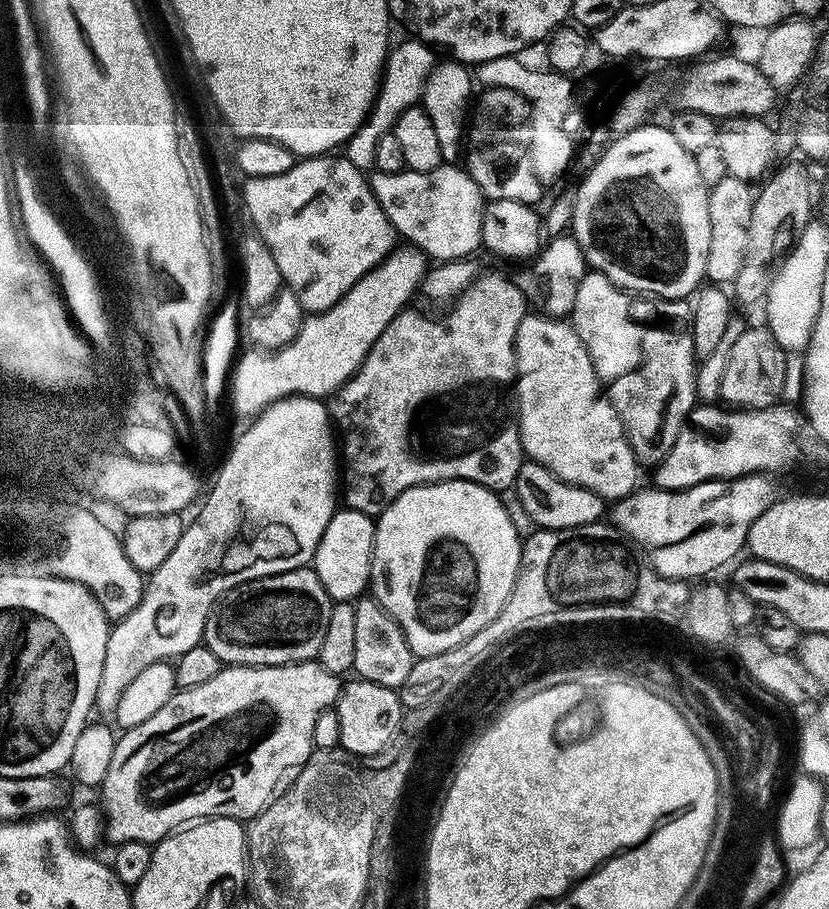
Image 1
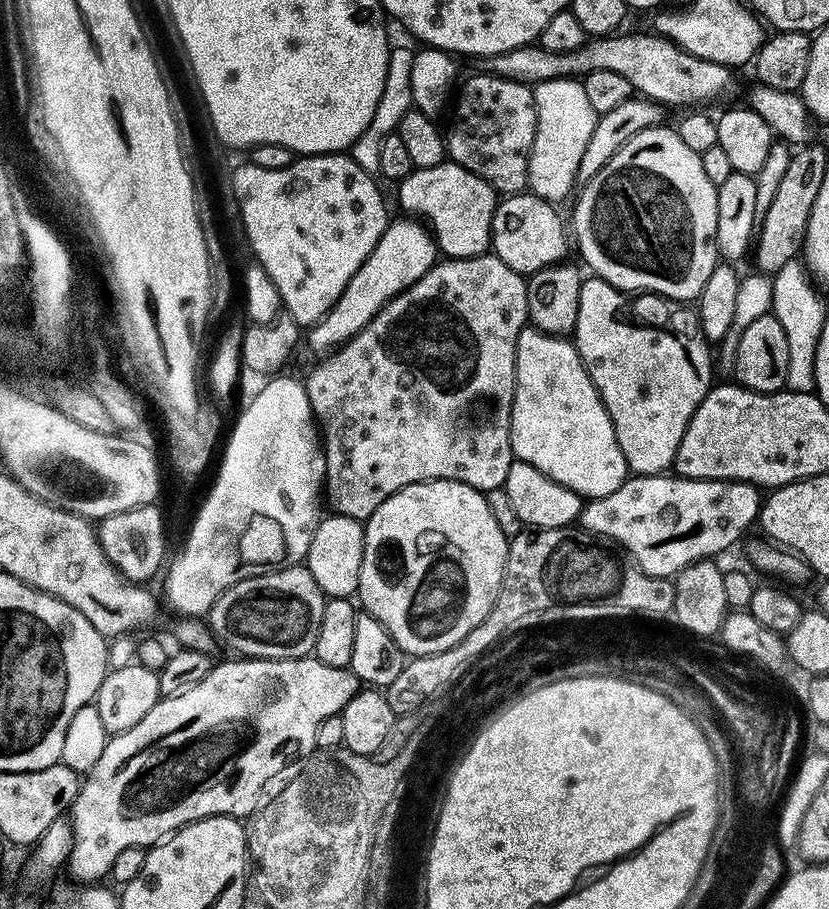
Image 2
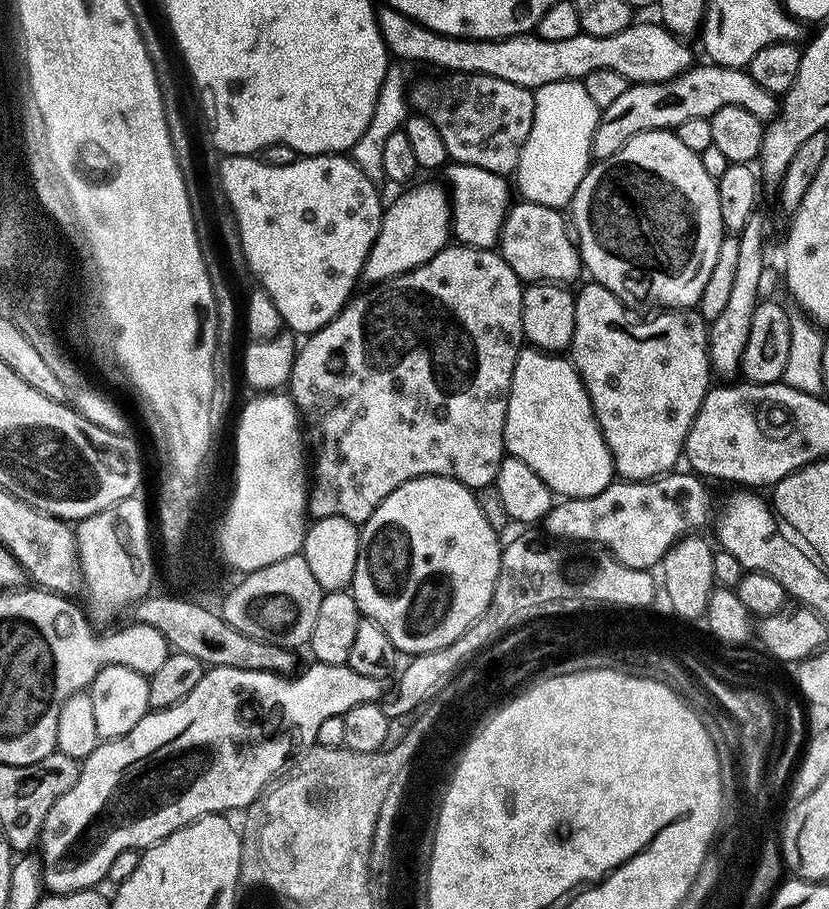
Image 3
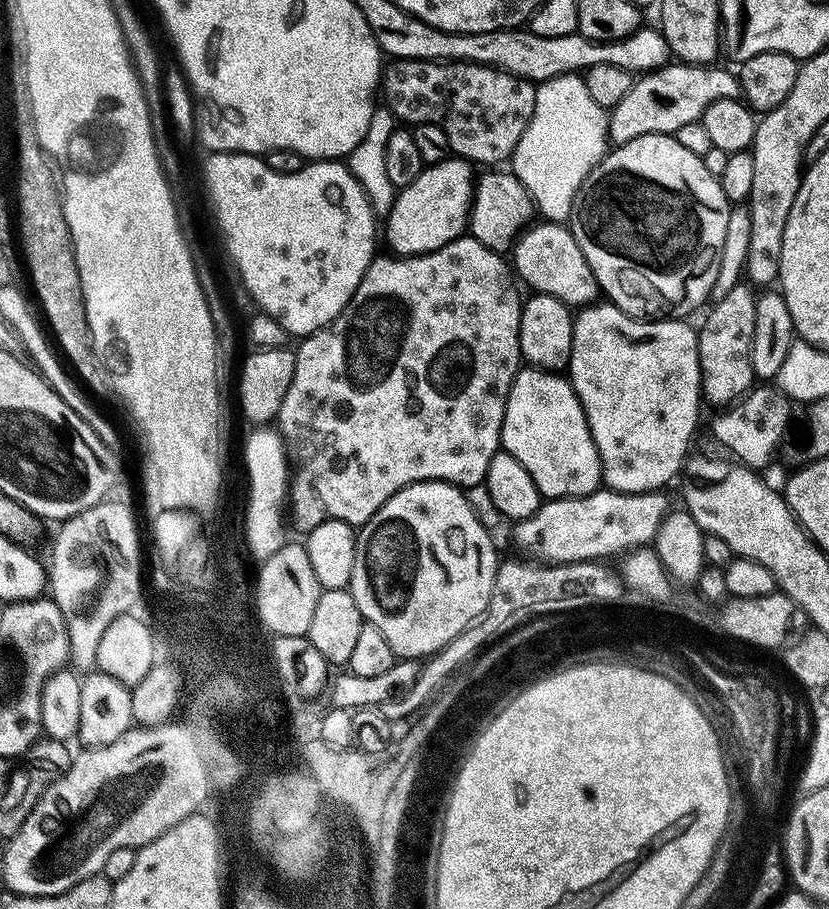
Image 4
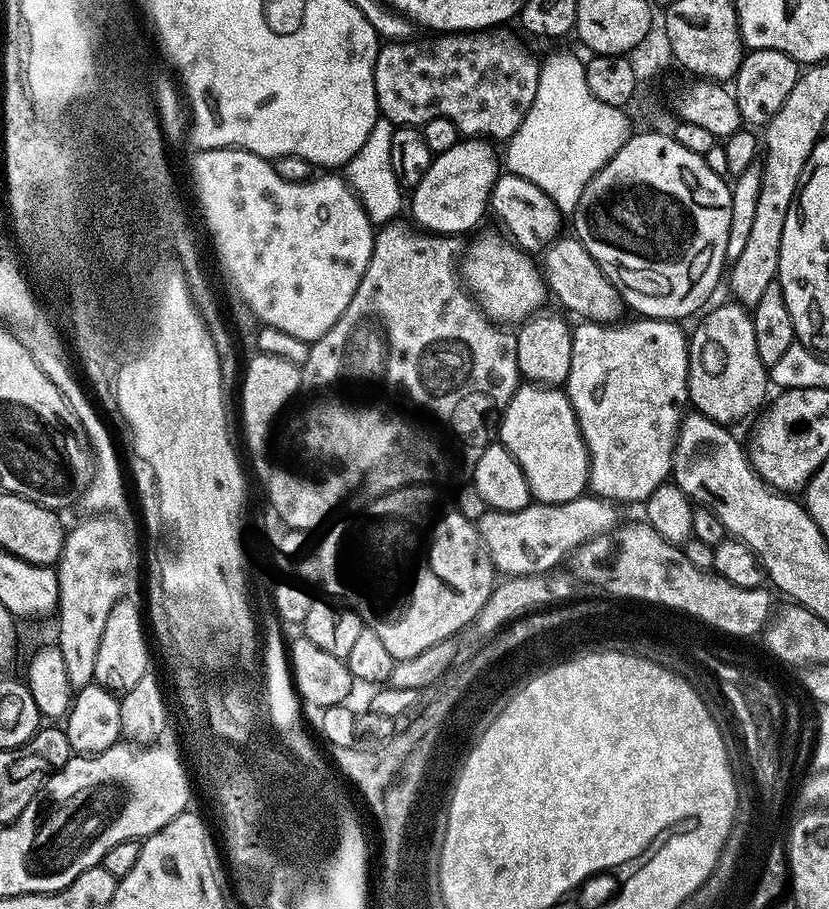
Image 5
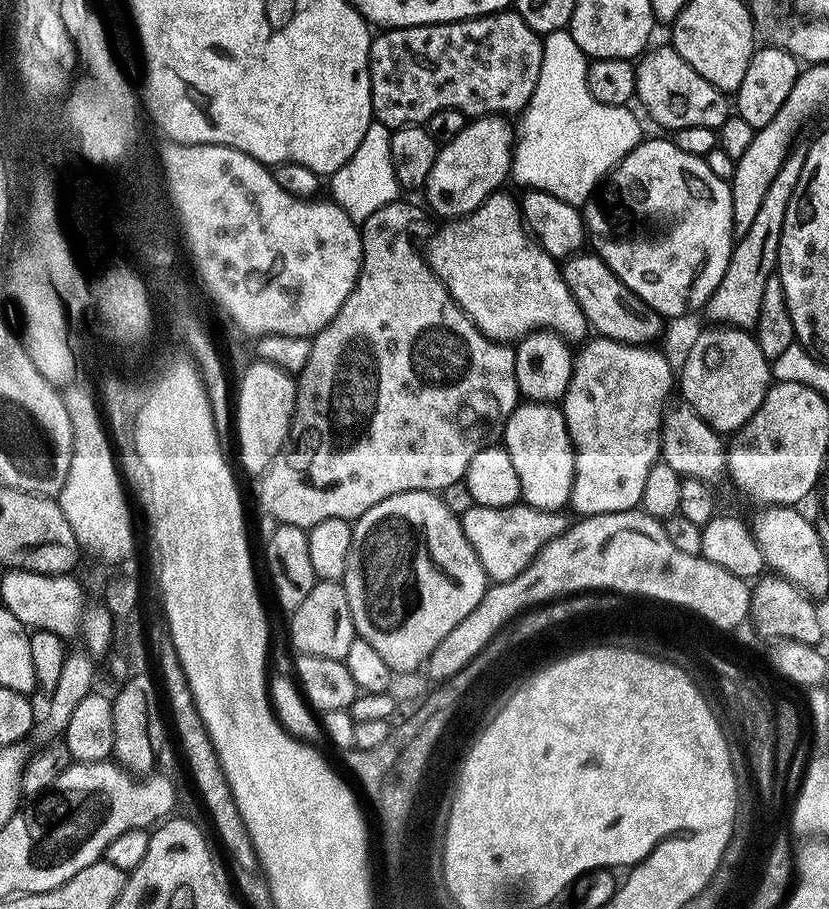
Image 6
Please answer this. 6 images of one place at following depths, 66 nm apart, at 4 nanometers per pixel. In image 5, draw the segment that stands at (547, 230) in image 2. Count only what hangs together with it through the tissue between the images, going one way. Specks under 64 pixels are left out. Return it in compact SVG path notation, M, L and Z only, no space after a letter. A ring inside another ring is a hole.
M578 239L560 240L557 244L551 244L543 249L542 271L549 293L564 306L563 311L573 312L574 315L581 316L581 321L594 324L615 325L623 321L626 305L620 297L620 288L604 276L599 262L588 253L584 243Z

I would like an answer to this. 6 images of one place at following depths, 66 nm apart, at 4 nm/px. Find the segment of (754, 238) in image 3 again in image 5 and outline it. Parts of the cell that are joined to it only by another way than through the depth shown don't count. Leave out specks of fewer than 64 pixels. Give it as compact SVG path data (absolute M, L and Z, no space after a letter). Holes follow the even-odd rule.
M739 302L731 303L714 309L690 336L692 365L688 398L691 407L699 415L725 426L742 423L770 400L770 370L758 358L752 312Z

